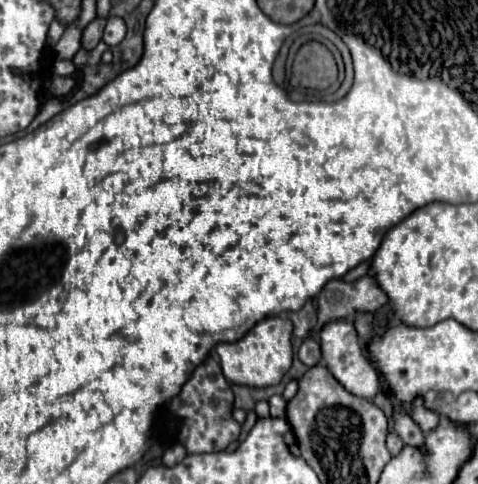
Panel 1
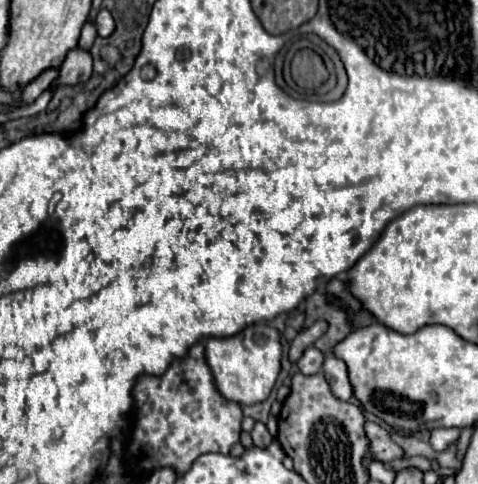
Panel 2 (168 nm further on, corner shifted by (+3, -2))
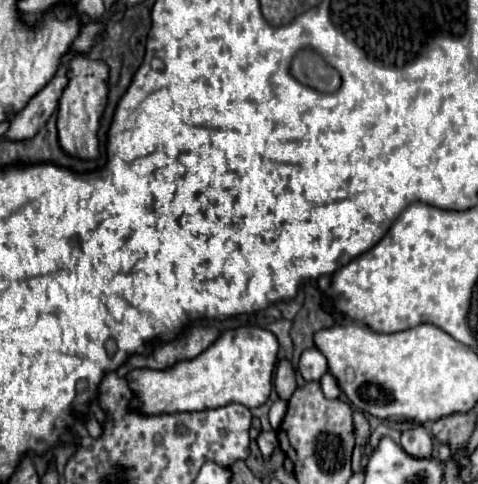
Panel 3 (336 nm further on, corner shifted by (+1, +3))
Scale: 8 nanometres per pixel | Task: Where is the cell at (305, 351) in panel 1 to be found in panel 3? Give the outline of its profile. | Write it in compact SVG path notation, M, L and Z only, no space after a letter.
M310 348L310 350L302 352L298 370L306 382L318 382L322 378L322 374L326 374L328 364L326 364L326 358L322 352L318 352L316 348Z

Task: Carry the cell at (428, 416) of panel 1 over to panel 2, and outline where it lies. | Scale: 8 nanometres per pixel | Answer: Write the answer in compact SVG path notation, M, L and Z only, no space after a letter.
M458 428L432 429L430 434L430 444L435 451L441 452L444 451L444 449L446 449L448 445L456 443L458 435L460 435L460 431L458 431Z

